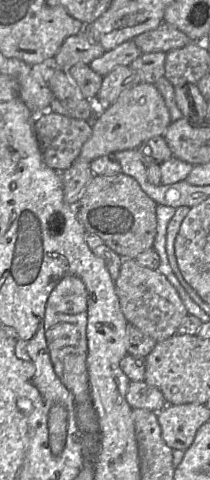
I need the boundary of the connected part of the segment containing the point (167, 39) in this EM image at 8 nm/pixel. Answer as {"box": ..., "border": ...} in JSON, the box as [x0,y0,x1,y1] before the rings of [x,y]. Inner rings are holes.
{"box":[134,22,191,53],"border":[[[162,22],[156,29],[146,31],[134,39],[141,53],[165,52],[188,45],[191,39],[182,31]]]}

